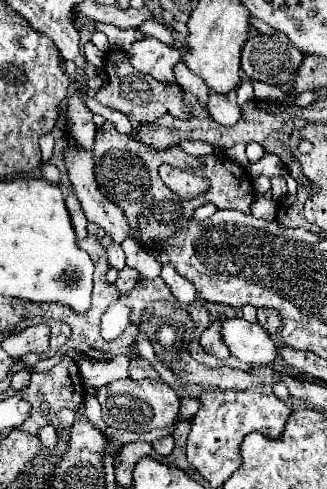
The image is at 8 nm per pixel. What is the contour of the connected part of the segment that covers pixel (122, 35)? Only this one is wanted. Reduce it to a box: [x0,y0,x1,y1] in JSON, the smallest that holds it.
[96,22,144,52]

